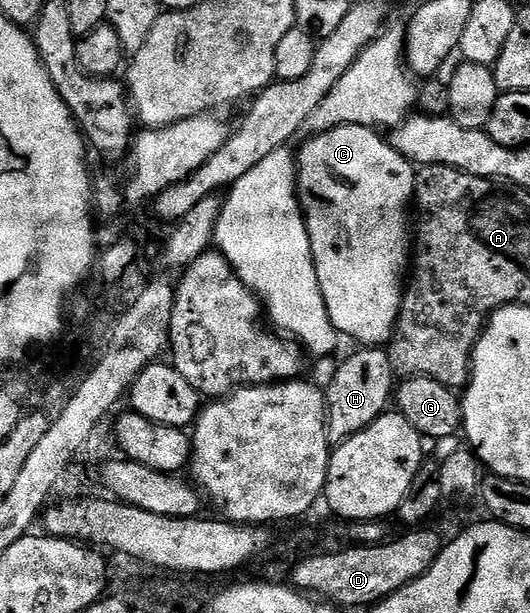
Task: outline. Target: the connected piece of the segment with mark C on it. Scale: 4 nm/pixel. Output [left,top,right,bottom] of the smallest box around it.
[295,126,416,348]

